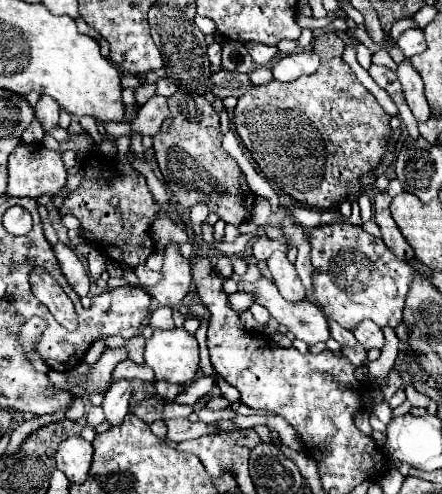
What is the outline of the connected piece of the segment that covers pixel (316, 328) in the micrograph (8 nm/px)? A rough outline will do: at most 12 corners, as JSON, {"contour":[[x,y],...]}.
{"contour":[[266,277],[240,281],[280,325],[306,345],[330,339],[314,303],[286,303]]}

